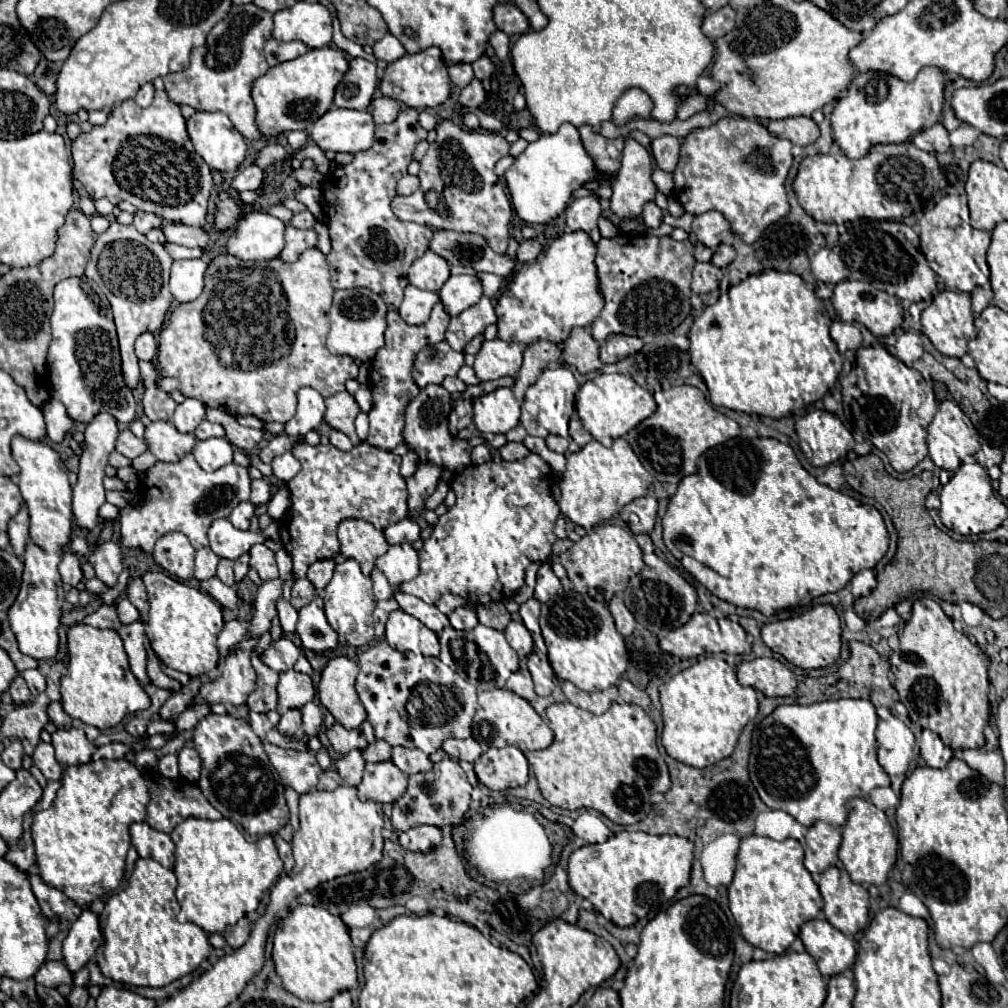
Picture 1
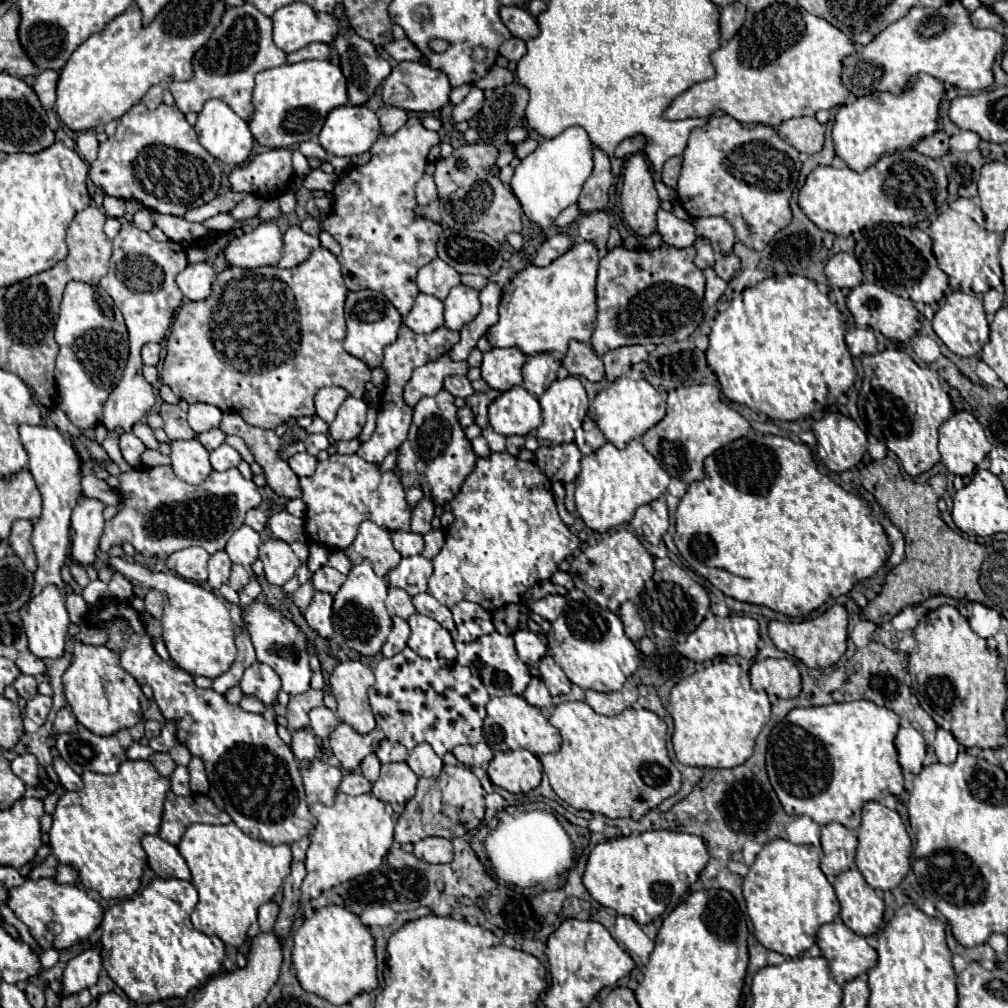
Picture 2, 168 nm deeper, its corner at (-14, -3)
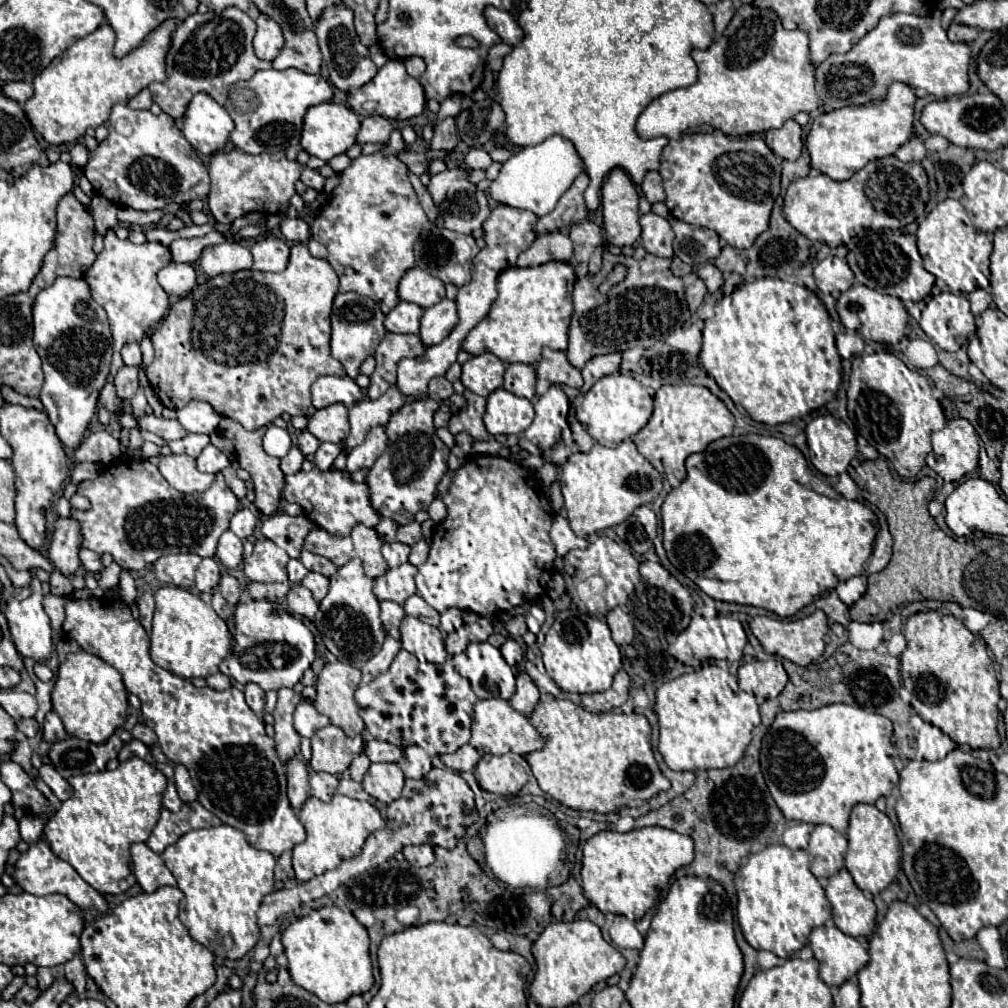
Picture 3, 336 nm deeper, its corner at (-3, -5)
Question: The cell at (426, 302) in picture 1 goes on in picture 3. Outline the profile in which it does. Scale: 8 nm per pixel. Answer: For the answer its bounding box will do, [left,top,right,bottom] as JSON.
[385,301,423,333]

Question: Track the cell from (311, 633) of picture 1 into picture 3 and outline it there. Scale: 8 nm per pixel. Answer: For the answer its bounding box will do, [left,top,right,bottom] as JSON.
[287,583,319,619]

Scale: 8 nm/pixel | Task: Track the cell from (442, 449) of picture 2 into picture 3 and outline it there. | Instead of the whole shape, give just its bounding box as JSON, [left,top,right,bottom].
[365,397,449,525]

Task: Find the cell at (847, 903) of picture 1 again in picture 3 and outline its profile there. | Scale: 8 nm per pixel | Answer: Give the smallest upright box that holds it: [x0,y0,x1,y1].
[825,867,875,937]

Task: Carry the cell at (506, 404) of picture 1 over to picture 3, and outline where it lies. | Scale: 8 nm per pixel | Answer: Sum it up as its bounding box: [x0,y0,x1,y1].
[483,389,533,435]

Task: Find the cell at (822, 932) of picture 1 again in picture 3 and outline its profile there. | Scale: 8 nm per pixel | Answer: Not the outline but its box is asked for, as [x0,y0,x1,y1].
[811,923,869,985]

